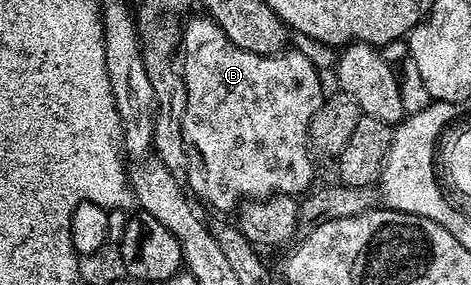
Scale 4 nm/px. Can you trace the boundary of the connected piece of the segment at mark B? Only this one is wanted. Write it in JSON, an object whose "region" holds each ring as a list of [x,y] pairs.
{"region":[[[208,16],[191,19],[185,30],[183,65],[187,112],[183,116],[181,127],[192,153],[197,153],[205,165],[209,198],[221,210],[229,210],[234,205],[233,210],[242,199],[265,200],[276,195],[301,196],[314,185],[309,121],[323,101],[321,78],[317,75],[316,68],[303,55],[289,53],[266,56],[241,50],[229,42],[229,37]]]}

